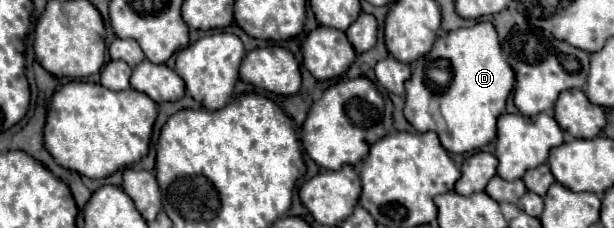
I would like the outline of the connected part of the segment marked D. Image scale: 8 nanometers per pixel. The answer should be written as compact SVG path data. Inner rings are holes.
M478 22L470 28L458 28L458 30L440 34L436 38L436 44L432 46L432 52L428 52L428 56L414 62L412 76L406 84L404 116L418 132L428 132L428 130L436 132L442 146L448 152L454 152L454 154L472 152L480 146L486 146L488 142L492 142L496 138L496 120L504 112L506 98L512 92L514 82L516 82L516 72L512 72L512 66L504 60L500 38L498 38L496 26L492 22ZM436 58L446 58L446 60L450 60L450 66L452 66L452 82L448 84L448 88L442 94L434 94L424 82L426 60L436 60Z

